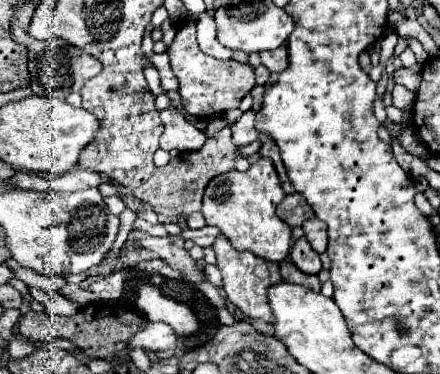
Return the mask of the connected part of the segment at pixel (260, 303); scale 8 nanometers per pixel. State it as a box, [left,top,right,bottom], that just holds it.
[214,236,282,324]

